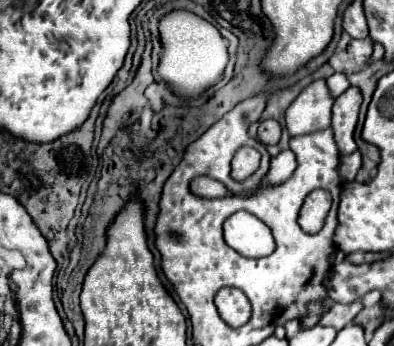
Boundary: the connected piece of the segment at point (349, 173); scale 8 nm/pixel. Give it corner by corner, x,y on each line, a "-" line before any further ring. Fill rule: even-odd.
354,152
350,156
342,156
340,158
340,166
338,166
338,172
340,172
340,178
342,180
354,180
358,168
362,164
362,158
360,158
360,152

